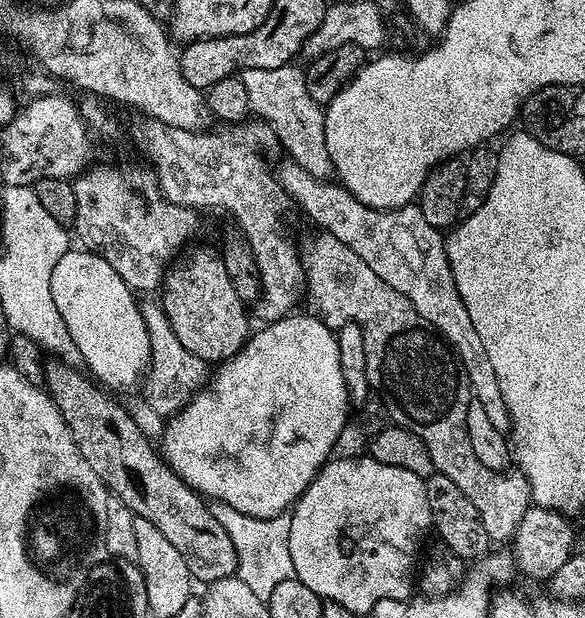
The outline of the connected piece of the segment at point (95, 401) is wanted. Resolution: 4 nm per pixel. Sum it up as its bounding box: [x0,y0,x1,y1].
[42,359,236,583]

